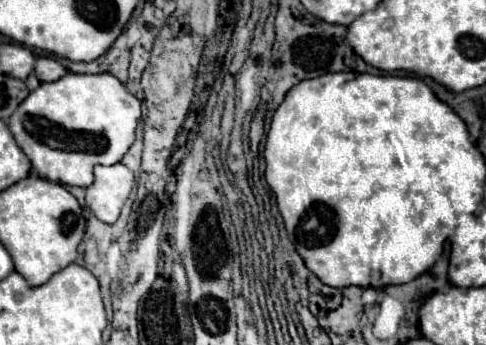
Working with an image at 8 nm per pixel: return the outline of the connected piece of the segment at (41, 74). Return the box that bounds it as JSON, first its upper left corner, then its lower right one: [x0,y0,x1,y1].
[34,57,68,81]

